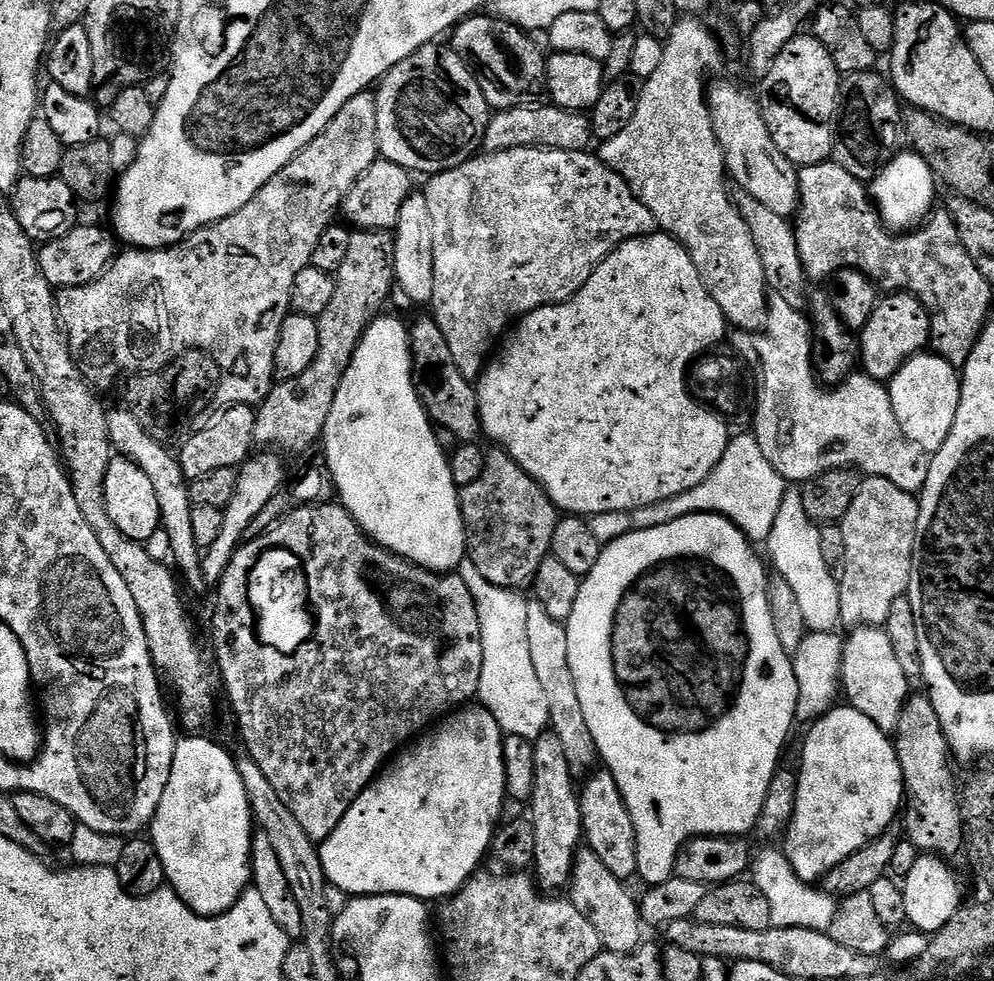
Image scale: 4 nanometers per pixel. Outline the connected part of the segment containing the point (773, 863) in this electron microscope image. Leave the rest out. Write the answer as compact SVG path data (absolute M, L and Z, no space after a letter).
M766 850L753 859L750 868L752 883L758 886L770 903L771 922L775 928L802 928L829 931L836 917L837 897L798 878L785 851Z

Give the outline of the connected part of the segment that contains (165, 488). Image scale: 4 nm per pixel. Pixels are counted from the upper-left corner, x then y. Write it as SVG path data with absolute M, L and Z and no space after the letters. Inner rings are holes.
M117 406L116 409L111 409L108 412L108 430L113 453L127 456L129 460L133 460L139 468L146 470L150 482L154 482L154 494L158 494L162 532L163 535L170 538L170 550L172 551L172 560L175 567L187 587L189 584L194 591L202 591L203 588L206 588L204 561L198 542L194 542L194 530L192 528L194 505L179 459L173 453L171 456L160 445L163 443L141 424L134 413L129 412L123 406Z

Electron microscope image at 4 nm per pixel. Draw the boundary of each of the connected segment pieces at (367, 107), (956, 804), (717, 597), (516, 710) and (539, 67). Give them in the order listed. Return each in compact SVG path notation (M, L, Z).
M371 91L359 92L357 96L350 98L350 102L346 102L346 106L342 106L342 110L338 110L338 114L324 127L322 134L318 134L318 138L310 141L289 164L282 166L282 170L278 170L278 174L274 174L274 178L270 178L270 182L266 182L266 186L262 186L262 190L258 190L258 194L254 194L254 198L250 198L250 202L246 202L246 206L242 206L242 210L222 218L218 223L207 228L200 228L196 232L192 232L188 235L187 240L181 240L179 244L169 244L166 248L121 251L112 261L111 266L97 280L86 286L59 289L56 292L56 312L60 315L60 322L64 335L68 338L74 362L80 367L88 383L93 386L101 386L100 384L106 383L108 367L121 368L124 374L156 372L182 353L197 348L203 352L209 352L220 367L220 387L214 393L214 399L220 403L220 406L233 404L259 406L270 394L276 380L274 354L278 346L278 334L282 330L282 322L290 315L292 308L294 278L298 278L298 274L302 274L302 270L306 270L311 265L314 258L314 246L318 246L318 238L322 238L325 230L337 219L346 194L352 189L354 182L358 182L358 178L362 178L362 174L366 170L370 170L370 166L379 156L376 98Z
M909 695L902 706L902 718L898 718L894 743L904 779L902 832L907 843L909 840L914 847L920 848L916 850L924 854L935 854L941 858L958 855L960 847L966 844L966 825L964 815L960 813L962 792L952 773L954 757L942 730L942 722L938 722L938 710L934 710L928 695Z
M694 514L686 518L678 518L678 522L666 522L666 526L654 526L654 530L633 530L627 532L622 538L614 542L603 545L600 550L598 563L594 565L594 570L590 570L588 576L580 581L578 590L578 602L574 602L574 614L566 622L568 630L568 641L570 642L570 670L574 674L574 686L578 686L578 702L582 702L582 715L586 717L586 726L590 726L590 734L596 743L596 751L599 759L604 760L603 767L610 774L614 774L614 782L618 782L618 790L626 802L626 810L630 810L630 818L634 822L634 834L636 835L636 849L638 850L638 866L636 876L645 880L645 885L655 886L666 882L676 871L676 859L680 849L688 841L696 836L738 836L747 837L748 831L752 827L757 827L760 819L760 811L764 805L764 799L768 793L768 787L772 777L778 771L776 763L780 760L780 751L784 748L784 743L788 740L788 735L792 732L792 726L797 723L795 716L796 699L798 698L798 681L795 678L795 666L793 657L786 650L782 650L782 642L778 642L778 634L774 634L774 618L770 614L770 602L768 601L768 581L769 573L764 573L765 561L756 557L757 549L726 518L715 516L714 514Z
M467 558L460 563L458 574L462 582L470 586L470 594L476 600L482 634L482 678L478 693L479 703L490 714L494 714L501 732L535 742L542 733L549 731L550 706L546 706L546 694L542 691L542 685L538 683L538 673L534 670L530 659L530 646L526 642L526 610L529 601L523 600L520 597L523 595L519 591L499 588L494 586L494 582L486 582L486 578L482 578L482 573L478 571L478 566L474 566L474 562Z
M495 14L467 16L450 33L450 47L472 69L478 86L482 86L482 94L486 94L488 107L492 110L517 108L545 95L548 86L546 56L540 53L539 46L532 40L535 39L523 28L500 20Z

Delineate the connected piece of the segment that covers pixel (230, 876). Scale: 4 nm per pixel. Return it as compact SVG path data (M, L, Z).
M204 734L185 737L185 740L183 737L176 741L170 778L166 790L162 790L162 802L158 802L156 816L150 825L150 839L158 850L158 858L162 858L167 887L173 888L192 912L203 917L221 916L236 905L240 895L252 884L254 821L250 800L229 749L207 740Z

